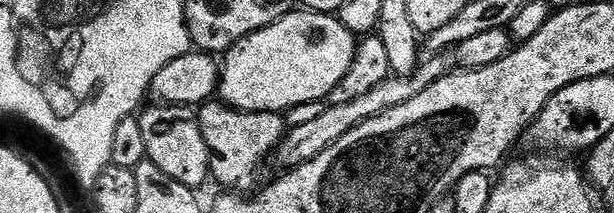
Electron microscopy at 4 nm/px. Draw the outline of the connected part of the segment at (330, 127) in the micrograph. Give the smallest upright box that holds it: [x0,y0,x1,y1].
[279,55,447,167]

